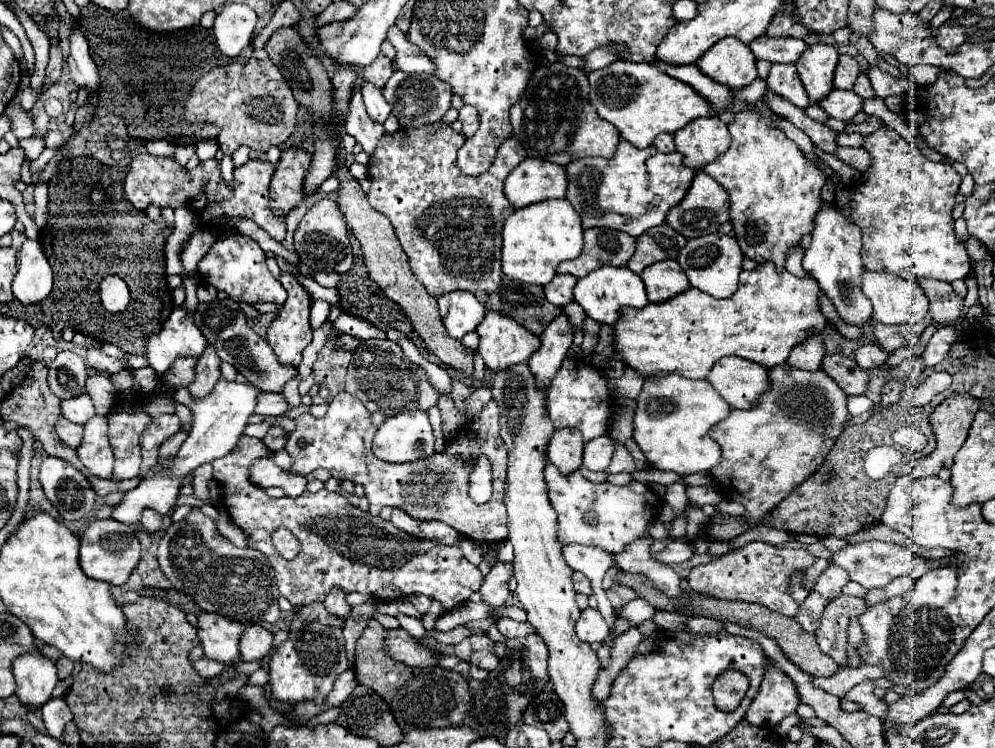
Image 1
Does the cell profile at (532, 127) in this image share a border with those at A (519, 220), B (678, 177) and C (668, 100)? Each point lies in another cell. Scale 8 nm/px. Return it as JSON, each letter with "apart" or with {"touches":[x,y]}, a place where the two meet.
{"A":"apart","B":{"touches":[596,156]},"C":{"touches":[597,110]}}

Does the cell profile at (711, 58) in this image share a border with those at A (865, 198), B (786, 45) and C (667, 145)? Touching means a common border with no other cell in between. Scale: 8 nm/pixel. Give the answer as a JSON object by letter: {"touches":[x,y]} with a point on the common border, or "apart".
{"A":"apart","B":{"touches":[752,52]},"C":"apart"}

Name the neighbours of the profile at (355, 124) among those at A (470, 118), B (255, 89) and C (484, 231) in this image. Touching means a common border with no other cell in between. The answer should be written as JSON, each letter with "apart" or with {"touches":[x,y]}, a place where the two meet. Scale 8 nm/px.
{"A":"apart","B":"apart","C":{"touches":[377,144]}}

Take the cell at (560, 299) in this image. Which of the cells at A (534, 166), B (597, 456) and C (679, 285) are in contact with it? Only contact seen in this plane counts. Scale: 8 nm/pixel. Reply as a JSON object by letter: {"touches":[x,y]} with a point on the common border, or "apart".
{"A":"apart","B":"apart","C":"apart"}

